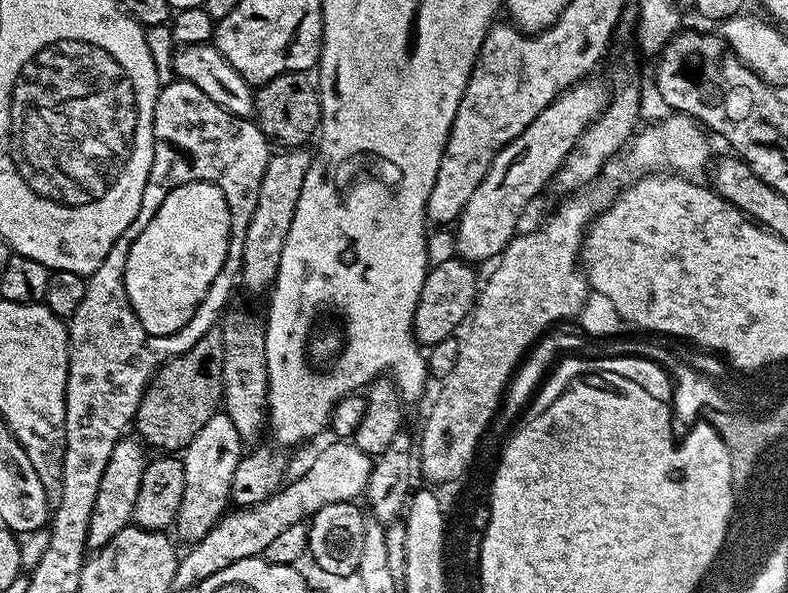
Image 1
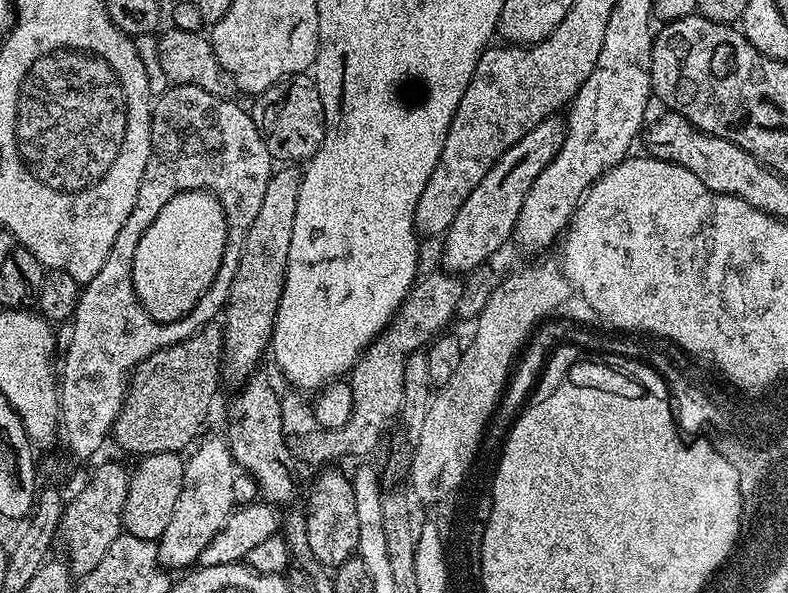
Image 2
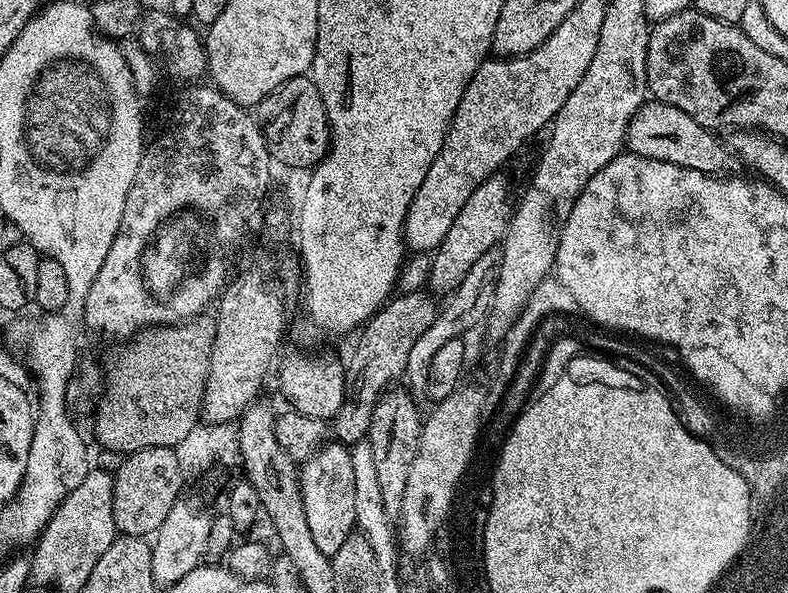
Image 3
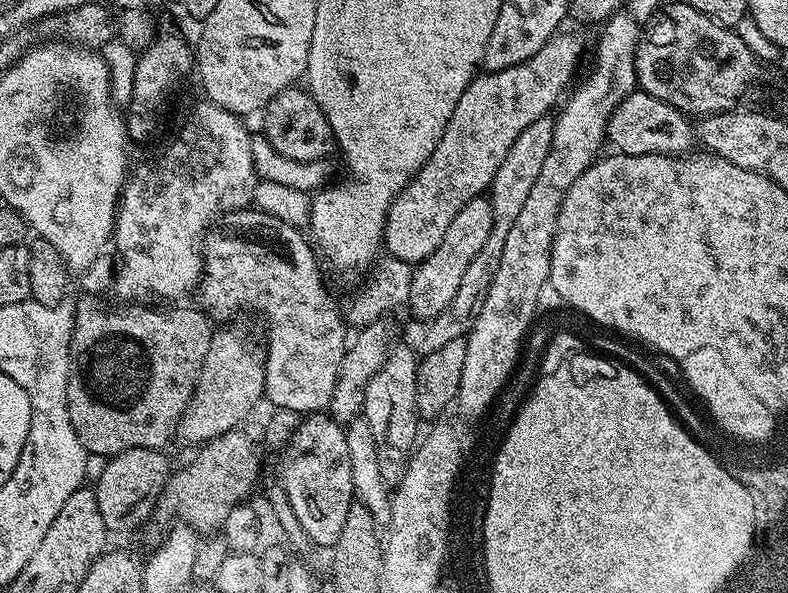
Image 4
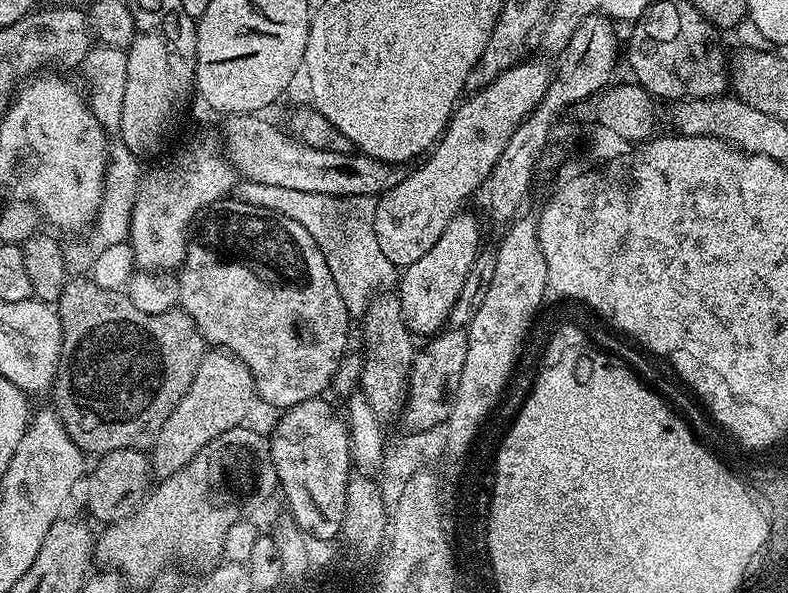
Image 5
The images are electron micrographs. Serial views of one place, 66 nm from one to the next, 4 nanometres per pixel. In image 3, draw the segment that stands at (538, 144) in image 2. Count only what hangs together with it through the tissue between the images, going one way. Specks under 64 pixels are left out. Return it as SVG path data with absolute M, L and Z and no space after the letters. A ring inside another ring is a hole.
M504 170L495 172L486 178L486 182L482 182L482 186L478 186L478 190L474 190L474 194L470 194L470 199L466 206L462 206L458 218L454 218L454 226L450 226L446 238L442 238L435 252L431 253L432 265L427 287L433 293L451 294L462 282L462 278L470 274L470 266L474 266L482 254L493 251L503 241L514 209L512 184L506 173Z

